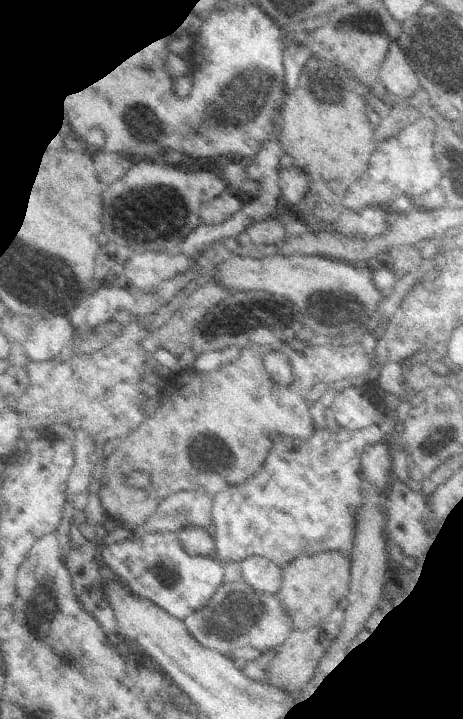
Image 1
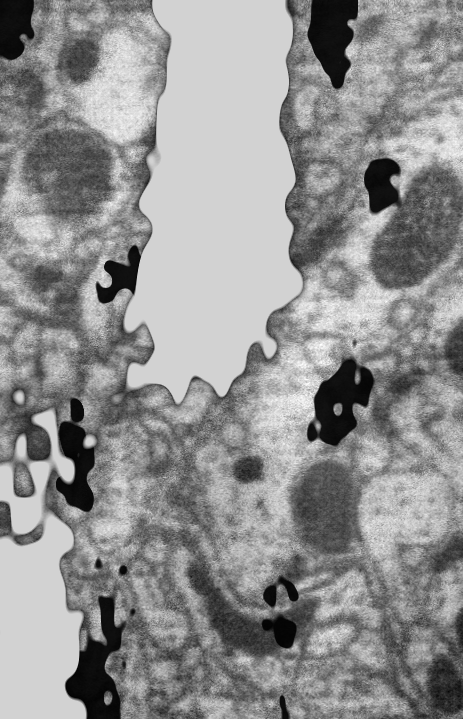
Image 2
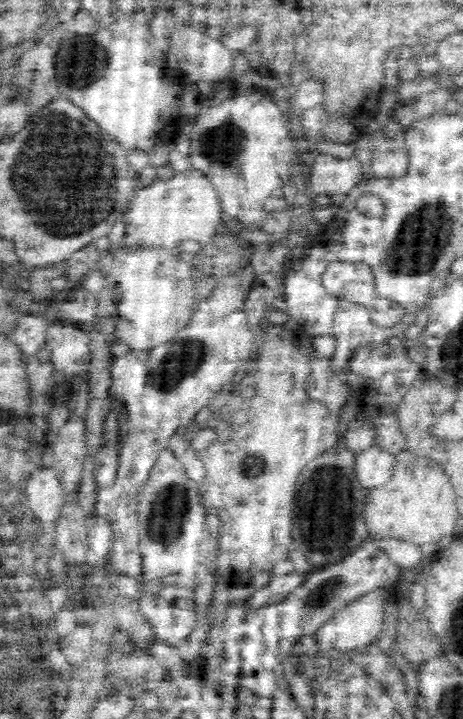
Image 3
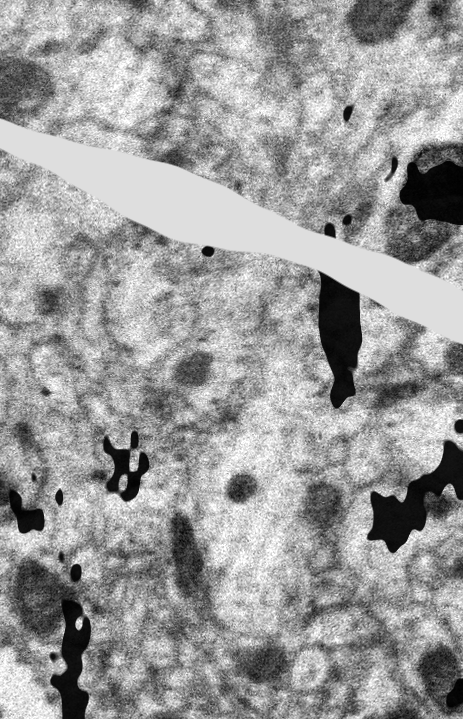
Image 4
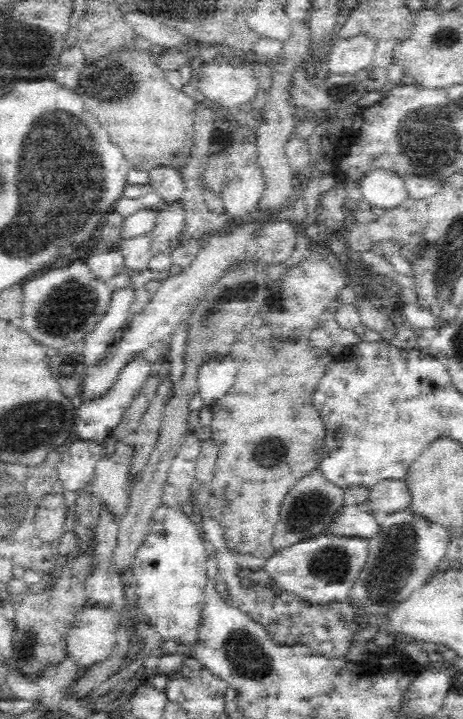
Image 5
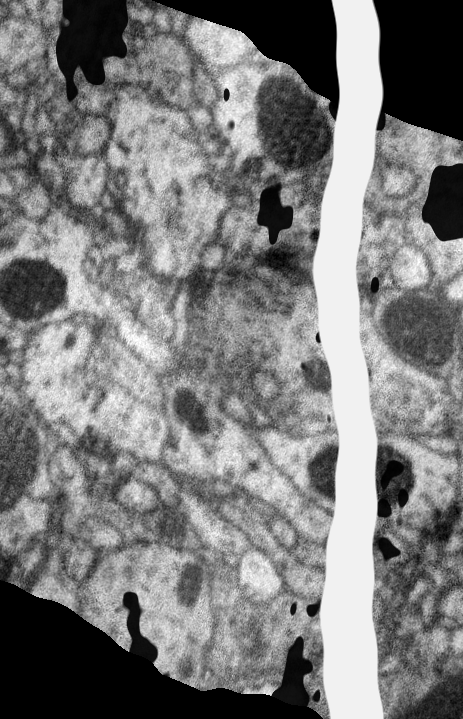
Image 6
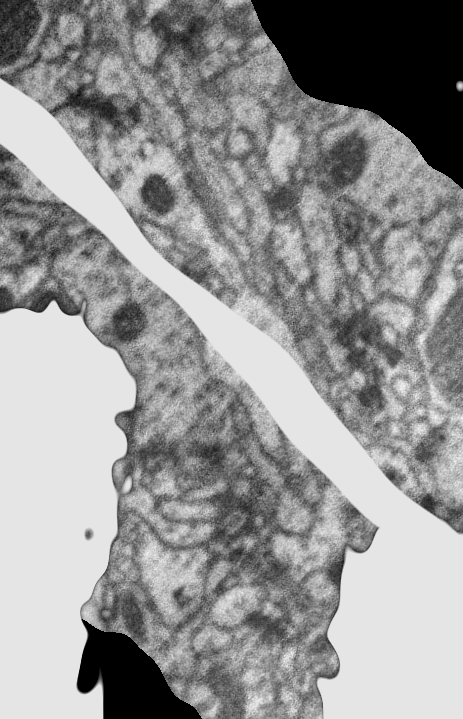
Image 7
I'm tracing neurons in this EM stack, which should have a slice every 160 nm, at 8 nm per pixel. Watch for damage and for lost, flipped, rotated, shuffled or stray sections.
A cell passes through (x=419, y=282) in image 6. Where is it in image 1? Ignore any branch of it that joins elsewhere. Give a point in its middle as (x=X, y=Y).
(x=260, y=573)

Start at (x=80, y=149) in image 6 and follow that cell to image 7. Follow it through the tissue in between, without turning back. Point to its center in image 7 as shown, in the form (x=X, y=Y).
(x=208, y=639)

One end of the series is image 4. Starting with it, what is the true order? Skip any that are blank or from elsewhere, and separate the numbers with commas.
4, 2, 3, 6, 7, 5, 1

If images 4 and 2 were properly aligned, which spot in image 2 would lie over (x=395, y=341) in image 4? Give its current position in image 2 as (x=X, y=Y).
(x=403, y=321)

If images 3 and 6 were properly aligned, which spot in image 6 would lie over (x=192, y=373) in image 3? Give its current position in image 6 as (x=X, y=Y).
(x=203, y=401)

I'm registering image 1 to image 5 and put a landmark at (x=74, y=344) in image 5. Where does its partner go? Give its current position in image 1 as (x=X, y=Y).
(x=125, y=242)

